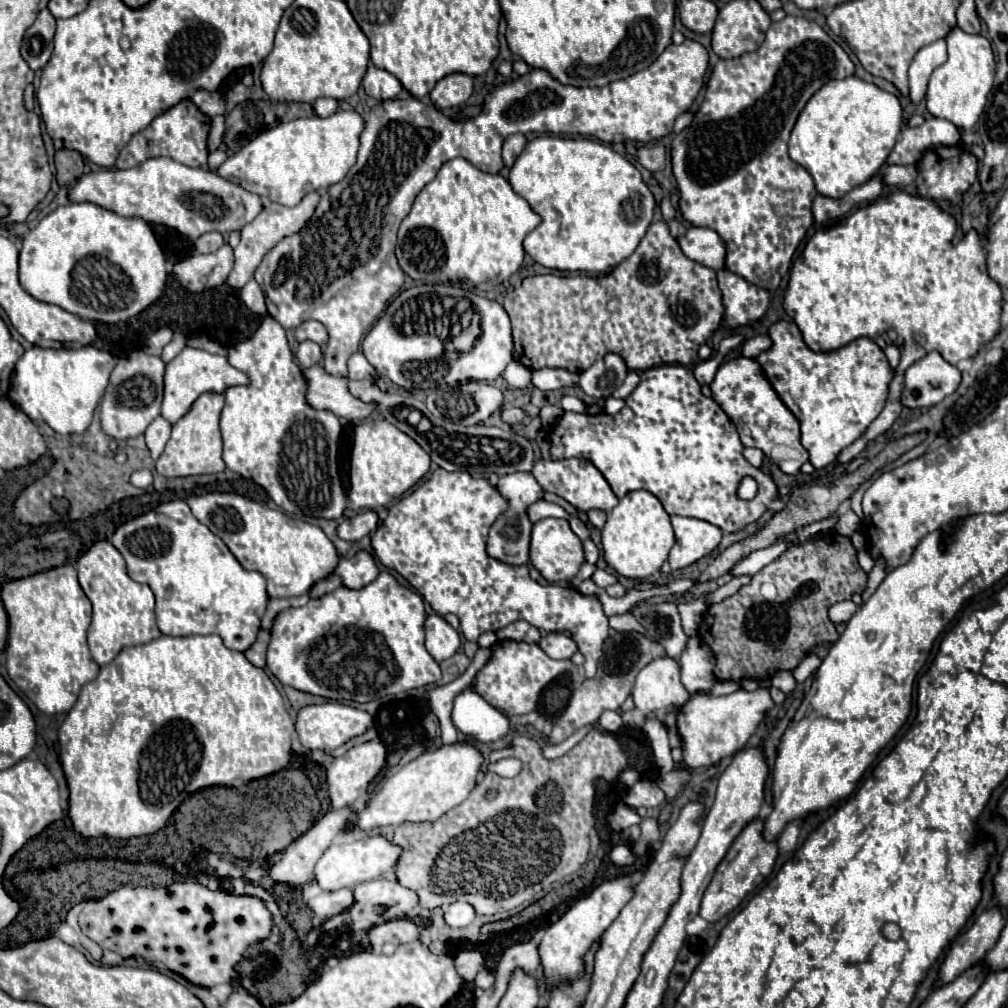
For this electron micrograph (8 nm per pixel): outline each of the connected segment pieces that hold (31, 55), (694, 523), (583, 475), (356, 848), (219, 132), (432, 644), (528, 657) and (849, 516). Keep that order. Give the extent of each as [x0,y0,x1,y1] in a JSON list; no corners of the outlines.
[[22,9,56,69],[668,515,722,569],[532,459,618,511],[314,835,402,896],[208,115,224,151],[426,615,460,661],[474,639,578,715],[836,509,860,537]]

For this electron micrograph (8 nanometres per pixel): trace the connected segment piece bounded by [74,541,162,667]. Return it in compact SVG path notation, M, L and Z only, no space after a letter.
M110 541L94 543L74 563L74 567L84 593L94 605L94 615L92 615L92 623L88 629L88 645L90 645L90 653L94 661L100 667L110 663L120 653L120 649L130 647L130 645L150 643L162 635L154 617L152 589L128 577L124 559Z

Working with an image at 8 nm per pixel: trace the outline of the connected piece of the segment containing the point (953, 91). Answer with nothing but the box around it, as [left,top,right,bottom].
[926,29,996,129]

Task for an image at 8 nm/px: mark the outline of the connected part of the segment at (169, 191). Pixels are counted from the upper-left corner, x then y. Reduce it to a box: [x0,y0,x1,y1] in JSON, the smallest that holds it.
[68,157,262,239]

